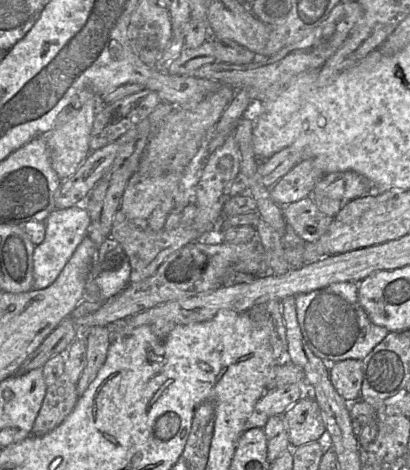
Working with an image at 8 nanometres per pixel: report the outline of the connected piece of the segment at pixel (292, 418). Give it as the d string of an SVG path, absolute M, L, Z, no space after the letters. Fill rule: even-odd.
M313 396L298 400L284 412L282 418L291 448L326 439L322 413Z

